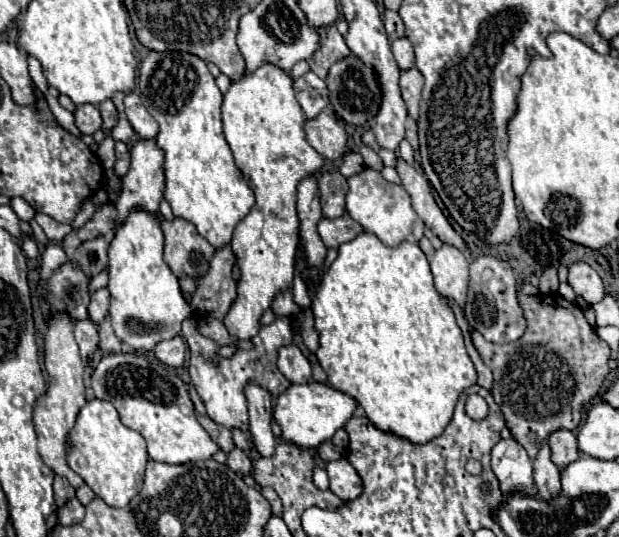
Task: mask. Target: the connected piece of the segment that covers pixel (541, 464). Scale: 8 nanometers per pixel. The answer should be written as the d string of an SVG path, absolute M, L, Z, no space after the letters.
M542 443L542 451L534 459L534 481L536 481L536 487L538 487L538 495L546 503L550 503L562 491L562 487L560 487L560 469L550 461L548 443Z

